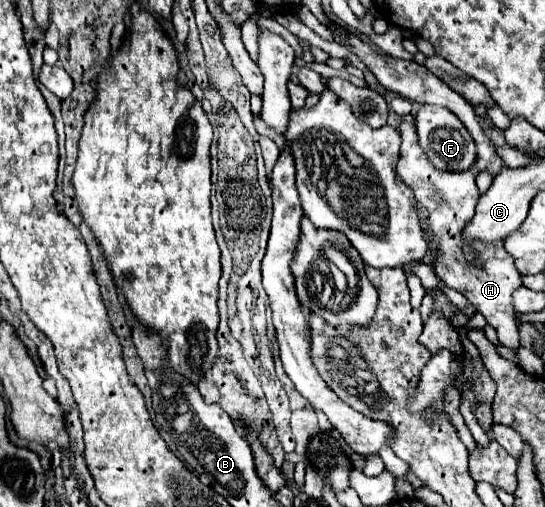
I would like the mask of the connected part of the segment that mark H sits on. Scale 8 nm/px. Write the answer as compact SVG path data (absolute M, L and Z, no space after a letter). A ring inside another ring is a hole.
M403 121L400 125L401 134L401 159L397 163L397 175L401 181L413 189L415 199L423 203L429 209L429 235L437 239L439 251L437 251L437 263L435 271L437 277L451 289L457 289L461 295L467 297L467 301L487 319L489 325L495 327L497 339L501 345L517 351L519 349L519 331L515 321L515 309L511 303L511 295L515 289L521 287L521 273L515 269L515 263L511 255L507 255L503 241L499 243L475 243L479 247L479 255L483 255L483 267L475 271L475 267L467 267L467 259L463 259L463 227L471 221L475 213L475 205L479 199L479 191L475 185L475 173L463 171L463 173L449 173L439 171L435 165L427 159L425 151L419 147L417 131L411 121ZM441 191L443 201L431 201L429 193Z

